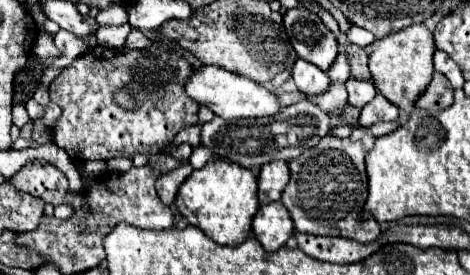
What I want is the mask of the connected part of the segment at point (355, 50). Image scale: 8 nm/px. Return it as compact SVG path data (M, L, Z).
M346 44L346 52L350 56L352 78L370 78L370 72L368 72L368 56L366 56L364 48L354 46L354 44Z

